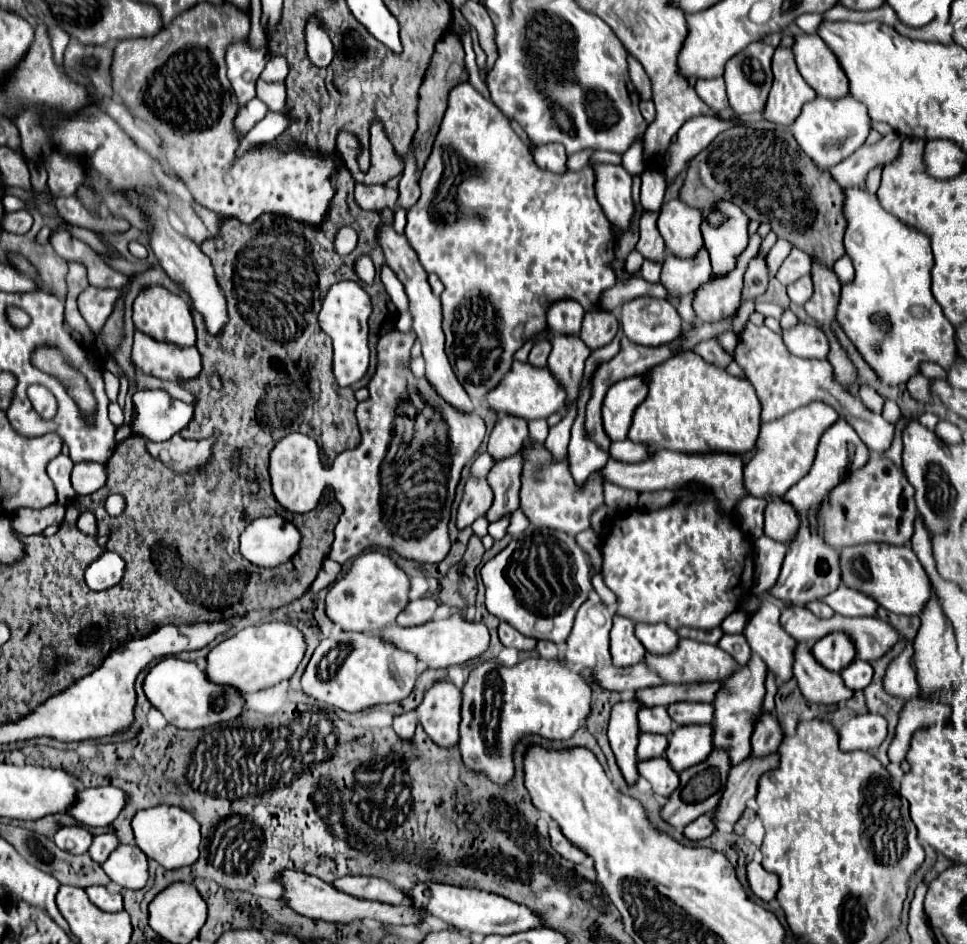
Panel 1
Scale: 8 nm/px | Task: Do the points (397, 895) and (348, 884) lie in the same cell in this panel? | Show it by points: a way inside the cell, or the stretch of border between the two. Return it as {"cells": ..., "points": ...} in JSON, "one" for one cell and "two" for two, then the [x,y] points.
{"cells":"one","points":[[390,894]]}

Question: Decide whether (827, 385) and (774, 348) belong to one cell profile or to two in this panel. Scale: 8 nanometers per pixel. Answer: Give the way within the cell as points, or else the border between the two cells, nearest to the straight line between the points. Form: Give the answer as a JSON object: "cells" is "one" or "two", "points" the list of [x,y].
{"cells":"one","points":[[814,377]]}

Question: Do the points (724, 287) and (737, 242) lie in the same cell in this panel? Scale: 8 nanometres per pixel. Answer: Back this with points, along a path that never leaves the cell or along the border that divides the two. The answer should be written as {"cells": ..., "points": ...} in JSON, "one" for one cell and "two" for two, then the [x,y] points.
{"cells":"two","points":[[709,279],[724,278],[725,276],[727,276],[729,272],[732,272],[736,268],[736,265],[738,264],[738,257],[748,248],[750,235]]}

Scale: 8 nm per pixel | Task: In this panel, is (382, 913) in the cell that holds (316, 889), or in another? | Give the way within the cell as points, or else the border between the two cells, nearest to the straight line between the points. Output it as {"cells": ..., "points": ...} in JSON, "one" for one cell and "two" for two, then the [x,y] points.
{"cells":"one","points":[[367,911]]}

